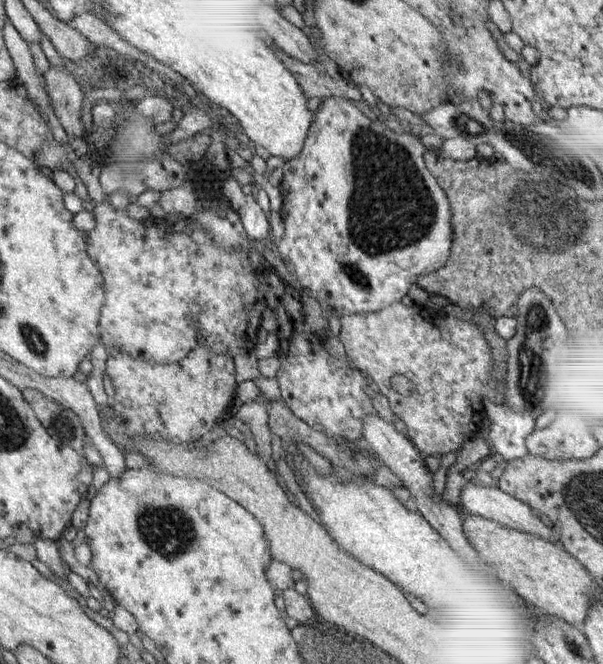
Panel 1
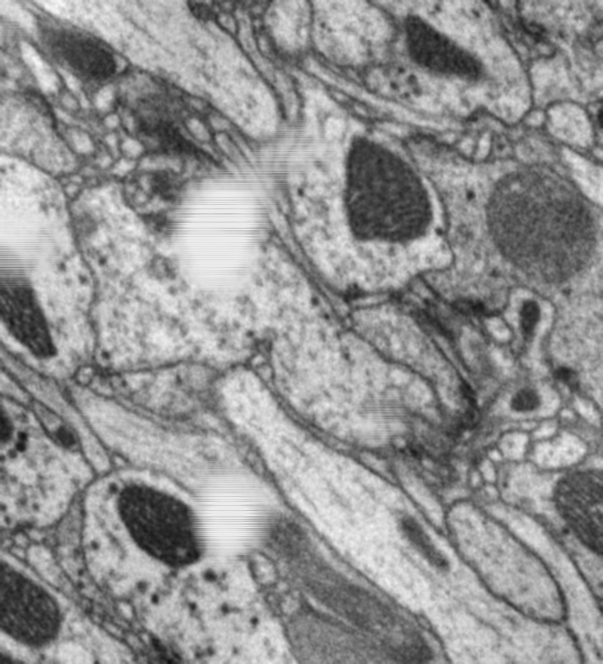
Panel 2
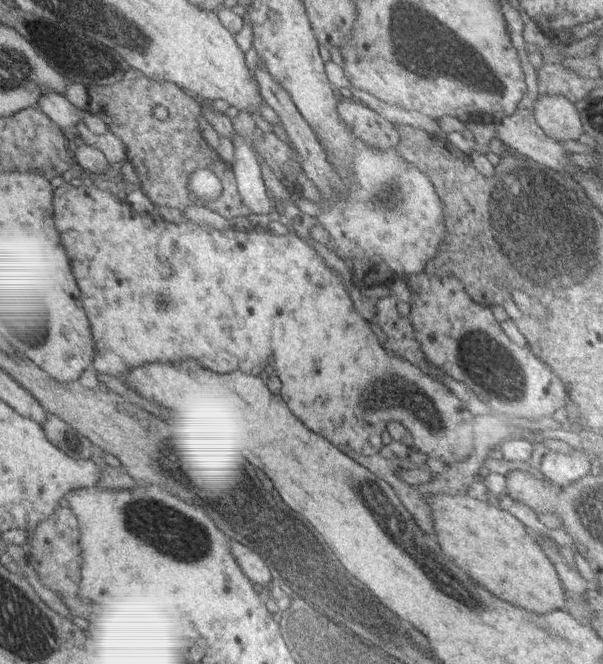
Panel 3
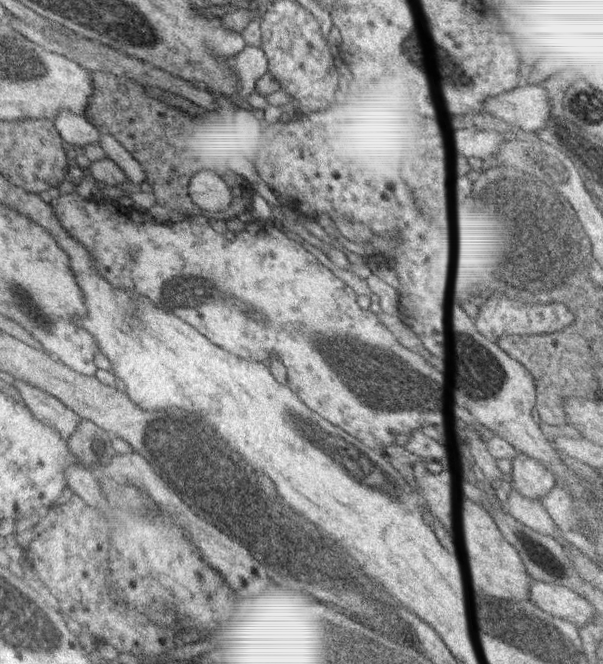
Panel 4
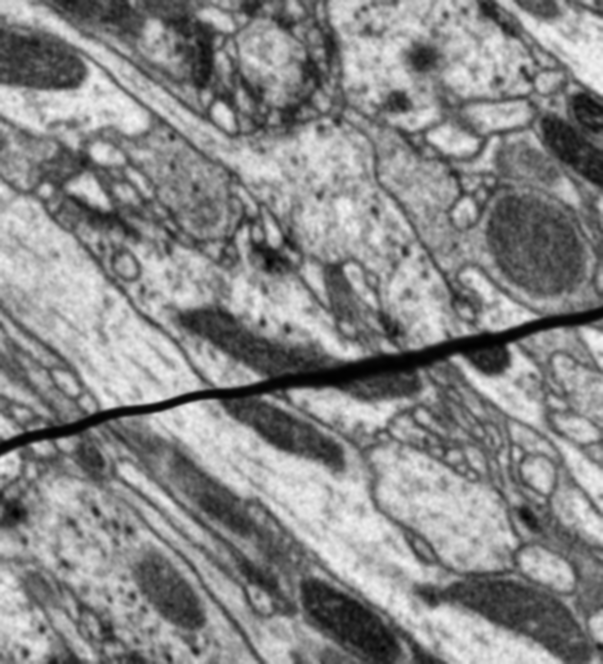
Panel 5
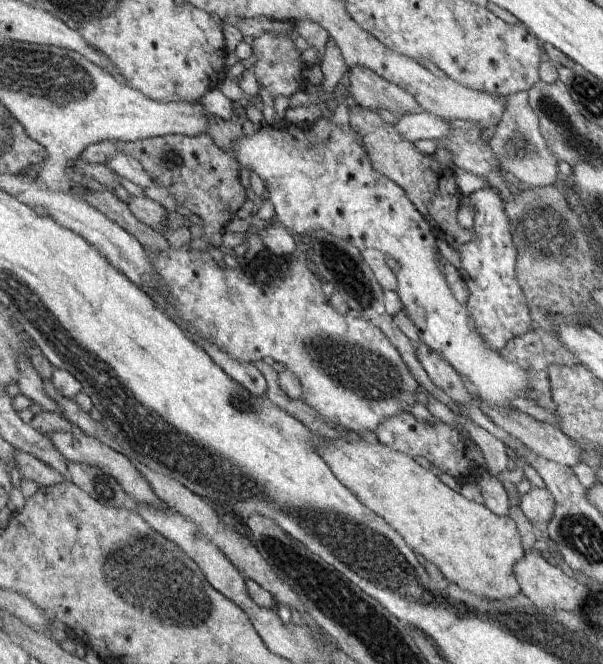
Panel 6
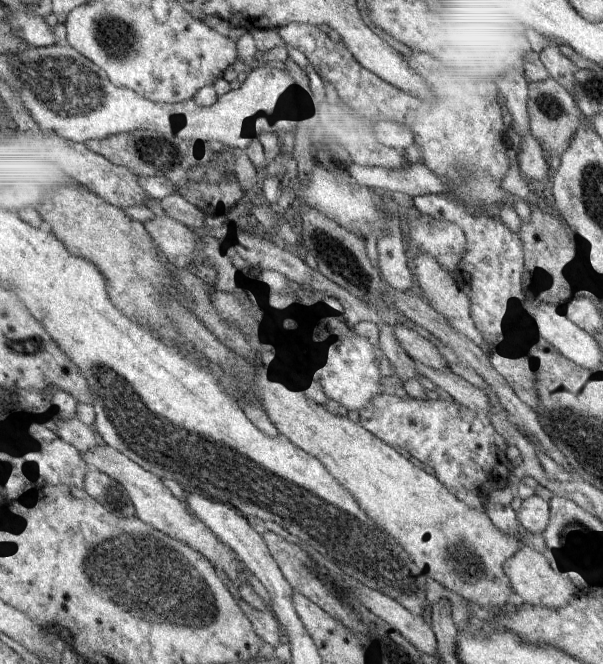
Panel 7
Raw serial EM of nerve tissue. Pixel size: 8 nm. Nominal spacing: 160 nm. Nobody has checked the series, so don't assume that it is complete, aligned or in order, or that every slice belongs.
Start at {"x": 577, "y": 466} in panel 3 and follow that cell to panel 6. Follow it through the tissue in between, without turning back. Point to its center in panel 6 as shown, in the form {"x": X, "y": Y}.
{"x": 538, "y": 506}

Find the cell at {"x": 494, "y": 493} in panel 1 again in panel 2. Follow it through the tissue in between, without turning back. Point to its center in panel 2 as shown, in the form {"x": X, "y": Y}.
{"x": 582, "y": 613}

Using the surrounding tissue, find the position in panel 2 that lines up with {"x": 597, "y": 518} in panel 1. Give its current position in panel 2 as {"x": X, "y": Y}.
{"x": 592, "y": 523}

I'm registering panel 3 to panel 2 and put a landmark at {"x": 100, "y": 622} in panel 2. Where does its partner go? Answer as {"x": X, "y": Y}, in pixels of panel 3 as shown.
{"x": 92, "y": 629}

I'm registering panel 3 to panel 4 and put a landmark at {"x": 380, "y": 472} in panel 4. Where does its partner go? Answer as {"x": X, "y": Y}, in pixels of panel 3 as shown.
{"x": 359, "y": 479}

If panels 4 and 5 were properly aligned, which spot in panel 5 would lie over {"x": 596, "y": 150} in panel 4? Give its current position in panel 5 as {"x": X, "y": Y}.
{"x": 600, "y": 160}

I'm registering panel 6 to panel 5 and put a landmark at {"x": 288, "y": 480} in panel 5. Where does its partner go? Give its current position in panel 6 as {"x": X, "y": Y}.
{"x": 291, "y": 477}

